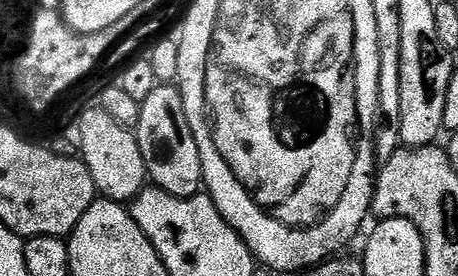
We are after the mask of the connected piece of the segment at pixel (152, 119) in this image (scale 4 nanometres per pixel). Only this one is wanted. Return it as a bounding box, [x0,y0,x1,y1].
[135,84,203,198]

